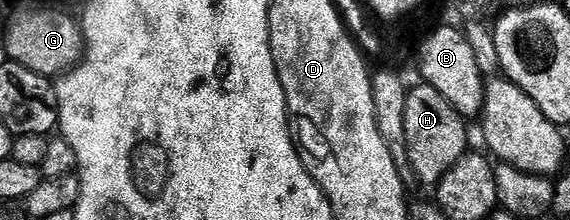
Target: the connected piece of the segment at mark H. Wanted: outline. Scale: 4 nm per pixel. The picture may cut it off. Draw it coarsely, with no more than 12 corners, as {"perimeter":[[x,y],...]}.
{"perimeter":[[435,88],[406,92],[411,175],[437,185],[468,154],[465,119]]}

